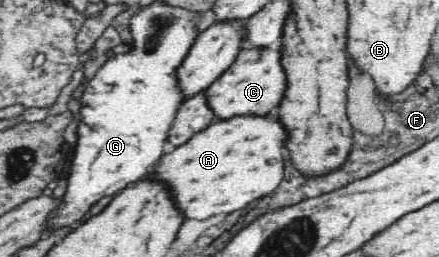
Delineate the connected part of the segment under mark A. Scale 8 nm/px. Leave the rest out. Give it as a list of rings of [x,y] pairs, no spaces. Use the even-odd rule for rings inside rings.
[[[264,115],[226,119],[194,134],[172,152],[163,153],[146,178],[169,189],[183,219],[206,221],[214,215],[228,216],[280,185],[285,170],[280,149],[284,139],[286,133],[278,119],[268,120]]]

